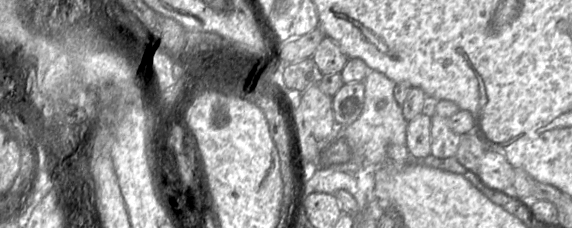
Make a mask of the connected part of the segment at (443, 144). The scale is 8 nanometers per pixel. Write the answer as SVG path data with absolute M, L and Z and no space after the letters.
M428 99L427 112L431 116L431 154L437 158L449 158L456 155L461 135L454 133L447 124L448 118L434 114L437 100Z

